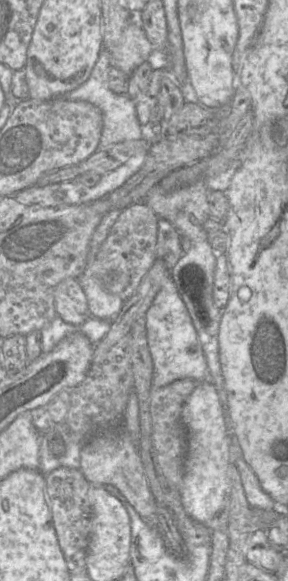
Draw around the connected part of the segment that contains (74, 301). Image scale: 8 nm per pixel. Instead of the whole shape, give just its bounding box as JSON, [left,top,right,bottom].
[54,278,91,325]

